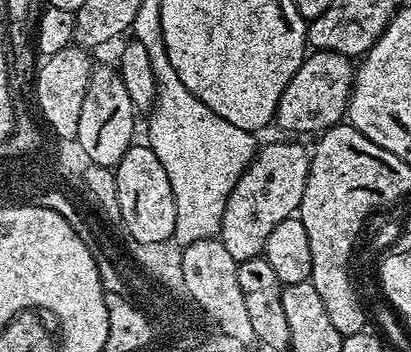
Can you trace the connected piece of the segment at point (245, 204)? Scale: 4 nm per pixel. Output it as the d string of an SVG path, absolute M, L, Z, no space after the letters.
M289 139L263 146L226 199L218 238L237 262L261 256L266 239L270 239L270 231L300 208L302 191L306 191L310 153L296 141L299 140Z

